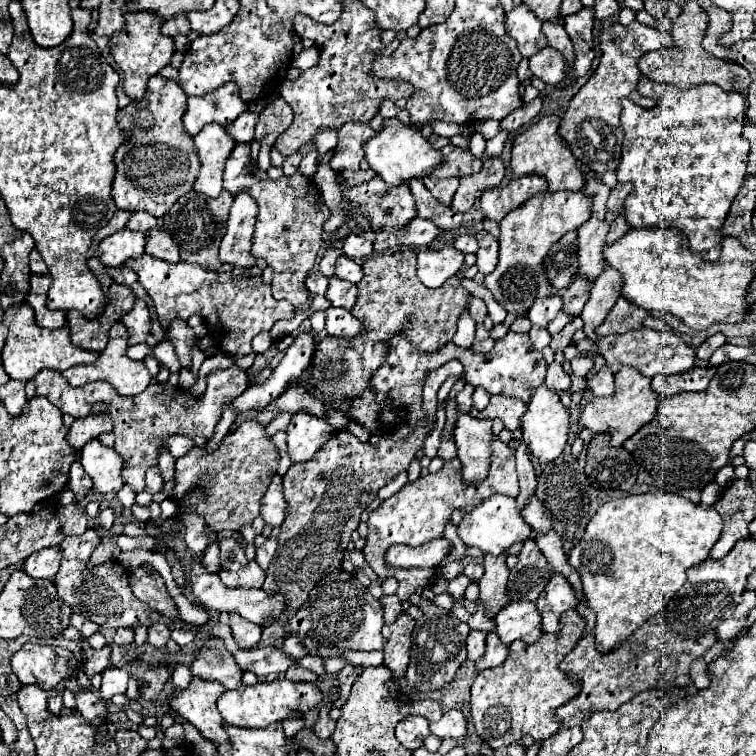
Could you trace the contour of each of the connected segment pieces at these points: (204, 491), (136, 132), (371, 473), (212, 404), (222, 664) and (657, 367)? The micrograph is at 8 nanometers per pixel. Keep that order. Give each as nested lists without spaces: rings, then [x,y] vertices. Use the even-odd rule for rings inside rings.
[[[247,420],[233,434],[225,436],[219,450],[203,454],[203,448],[195,446],[187,456],[177,460],[177,484],[173,488],[179,490],[177,504],[185,504],[189,510],[199,512],[215,532],[237,532],[259,516],[261,498],[275,476],[277,464],[279,450],[267,436],[265,426],[257,420]]]
[[[153,76],[149,80],[143,100],[131,102],[117,114],[119,124],[141,124],[133,128],[131,138],[123,142],[115,152],[117,176],[113,180],[113,200],[117,208],[129,212],[149,212],[153,216],[165,216],[171,206],[193,190],[199,176],[199,156],[193,146],[193,138],[183,128],[183,114],[187,106],[187,94],[173,80]]]
[[[419,426],[419,430],[403,442],[381,438],[379,444],[373,446],[371,442],[359,442],[347,430],[339,430],[309,462],[291,464],[283,476],[283,492],[289,502],[287,518],[281,526],[279,548],[267,568],[263,588],[283,592],[287,610],[297,610],[309,598],[309,592],[317,582],[341,566],[343,552],[359,526],[361,512],[377,498],[379,488],[399,472],[407,470],[427,434],[429,430]]]
[[[233,366],[229,370],[217,370],[207,376],[207,390],[201,398],[187,396],[185,390],[171,386],[169,382],[163,384],[151,384],[147,390],[143,390],[135,398],[123,398],[123,414],[113,414],[113,420],[121,420],[113,426],[115,434],[115,452],[121,454],[127,460],[127,466],[123,470],[123,480],[135,490],[145,490],[145,472],[151,466],[157,466],[157,456],[161,448],[165,446],[165,440],[173,434],[183,434],[189,438],[203,436],[211,438],[215,424],[221,418],[221,408],[225,402],[231,402],[239,394],[243,394],[247,388],[247,374]]]
[[[211,638],[209,644],[213,644],[213,648],[215,648],[217,662],[215,664],[207,664],[203,658],[197,658],[191,664],[193,676],[203,678],[203,680],[217,680],[217,682],[225,684],[229,690],[239,688],[241,686],[241,678],[243,678],[243,670],[237,666],[235,658],[225,650],[223,640]]]
[[[639,328],[621,336],[619,334],[603,336],[597,340],[597,350],[605,358],[613,374],[619,372],[619,368],[625,364],[637,368],[643,376],[649,376],[649,378],[653,378],[655,374],[681,374],[681,372],[691,370],[695,362],[691,348],[687,344],[681,344],[675,334],[659,334],[653,328]]]

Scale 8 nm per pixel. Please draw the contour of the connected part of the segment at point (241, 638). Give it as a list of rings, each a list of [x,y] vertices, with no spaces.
[[[229,612],[229,626],[233,630],[233,636],[235,636],[239,648],[251,650],[251,648],[257,646],[259,638],[261,638],[261,628],[259,626],[247,622],[237,612]]]

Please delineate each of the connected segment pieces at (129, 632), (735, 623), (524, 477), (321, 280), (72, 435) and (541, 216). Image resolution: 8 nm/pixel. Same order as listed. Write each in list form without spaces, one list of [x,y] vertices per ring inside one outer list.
[[[119,628],[113,642],[119,644],[119,646],[129,646],[133,642],[133,636],[135,636],[135,630],[133,628]]]
[[[727,618],[725,622],[721,622],[721,626],[717,626],[717,634],[719,634],[719,640],[733,640],[739,636],[741,628],[743,628],[743,622],[745,618]]]
[[[525,442],[519,444],[519,448],[515,450],[515,456],[517,456],[517,472],[519,472],[519,482],[521,482],[521,492],[517,496],[517,504],[525,504],[527,496],[531,492],[535,492],[535,486],[537,486],[535,470],[533,470],[533,464],[529,460],[529,452],[527,452]]]
[[[313,272],[313,274],[305,280],[305,284],[307,284],[307,288],[309,288],[311,294],[321,294],[321,296],[325,296],[327,286],[329,286],[329,278],[325,278],[321,272]]]
[[[95,414],[95,416],[87,416],[87,418],[79,418],[73,422],[73,426],[69,428],[69,434],[67,434],[67,442],[81,450],[89,440],[105,434],[111,430],[111,420],[107,420],[105,416],[101,414]]]
[[[557,192],[529,198],[519,210],[513,210],[499,222],[499,262],[497,268],[485,276],[485,286],[493,298],[515,316],[527,314],[537,298],[555,296],[557,290],[545,276],[545,256],[549,248],[567,232],[577,230],[591,214],[591,196],[583,192]]]

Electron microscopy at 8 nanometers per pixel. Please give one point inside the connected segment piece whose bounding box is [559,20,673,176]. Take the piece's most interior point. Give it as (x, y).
(591, 127)

